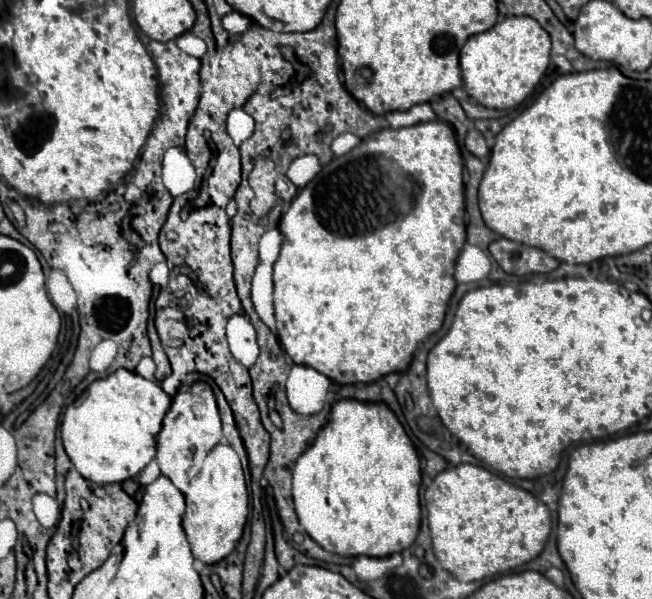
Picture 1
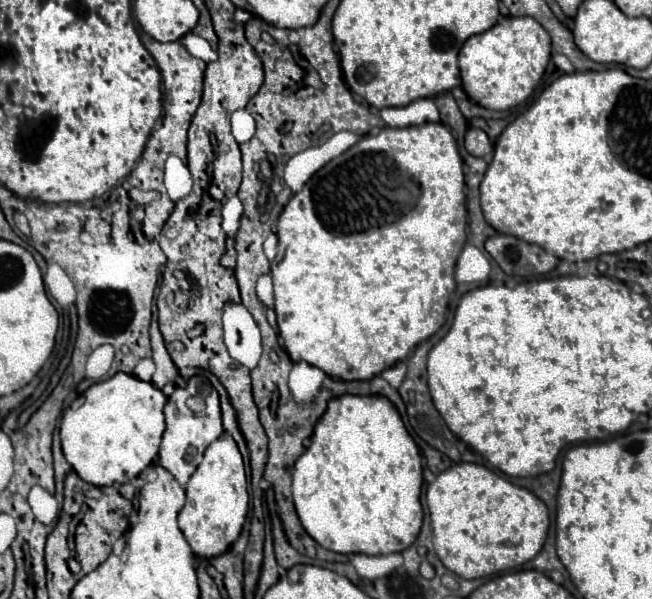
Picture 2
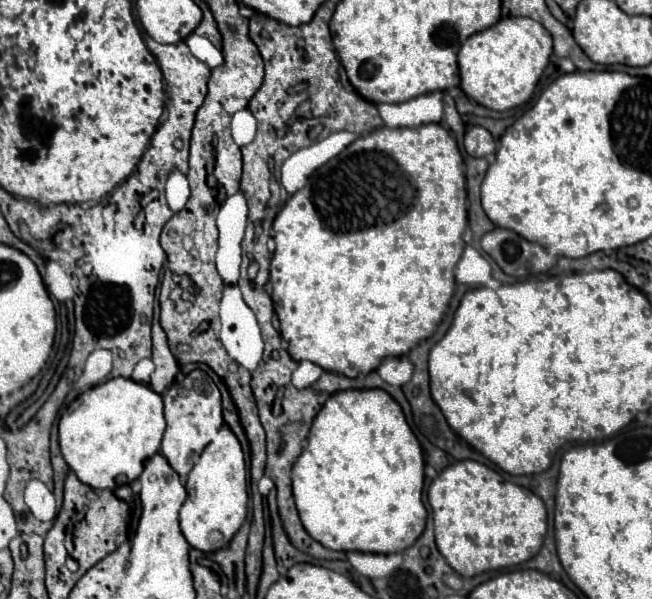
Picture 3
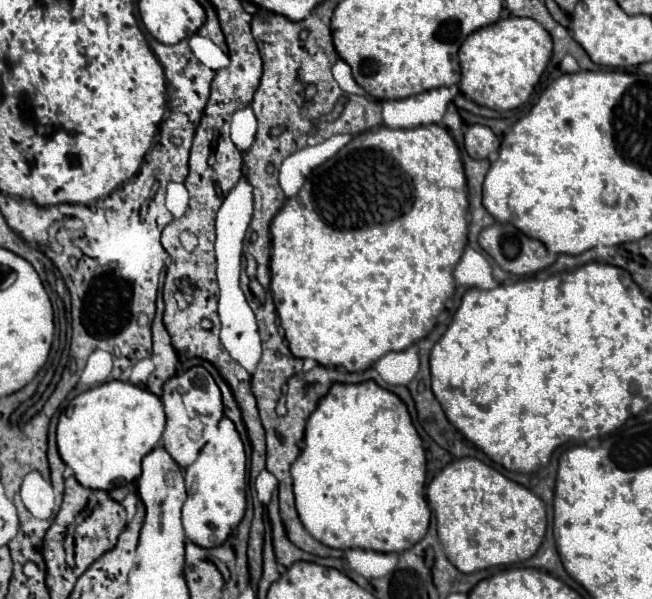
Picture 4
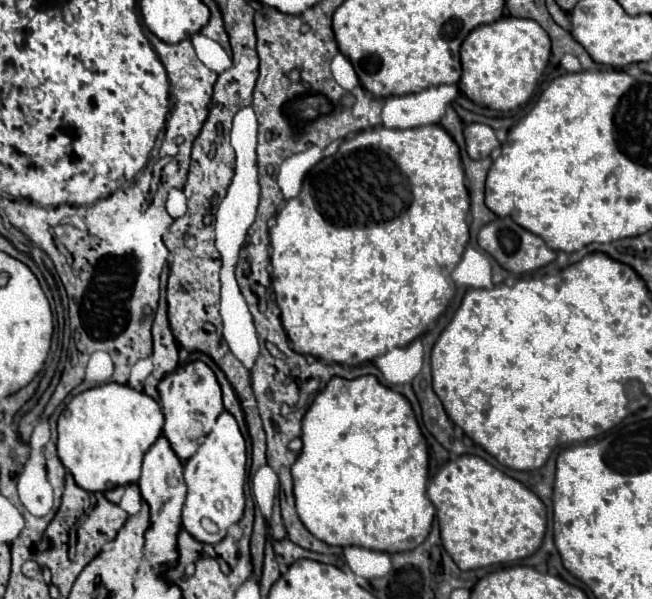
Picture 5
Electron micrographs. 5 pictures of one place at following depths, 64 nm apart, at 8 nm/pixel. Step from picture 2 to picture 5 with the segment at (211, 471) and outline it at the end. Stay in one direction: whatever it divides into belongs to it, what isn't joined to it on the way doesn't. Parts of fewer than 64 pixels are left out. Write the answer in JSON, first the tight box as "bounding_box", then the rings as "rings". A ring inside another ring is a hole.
{"bounding_box":[182,412,247,544],"rings":[[[222,412],[222,416],[216,420],[216,426],[214,426],[212,434],[208,434],[204,438],[204,442],[200,444],[196,456],[192,456],[184,464],[184,480],[186,480],[186,486],[188,486],[188,496],[186,496],[186,502],[184,502],[184,508],[182,508],[182,526],[198,542],[204,542],[204,544],[220,542],[226,536],[228,526],[242,518],[242,514],[244,514],[244,482],[246,482],[247,461],[246,444],[244,444],[244,438],[240,434],[240,428],[238,428],[234,416],[228,414],[228,412]],[[202,518],[203,522],[212,524],[213,531],[208,532],[204,527],[202,528],[202,524],[200,524]]]}

